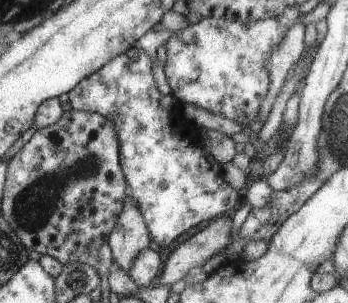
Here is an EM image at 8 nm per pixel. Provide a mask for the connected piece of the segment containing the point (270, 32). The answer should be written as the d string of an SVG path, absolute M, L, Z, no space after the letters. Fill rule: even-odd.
M214 17L172 32L164 44L164 74L177 106L194 104L233 122L239 116L256 120L270 84L266 60L286 32L288 28L274 18L235 22Z

